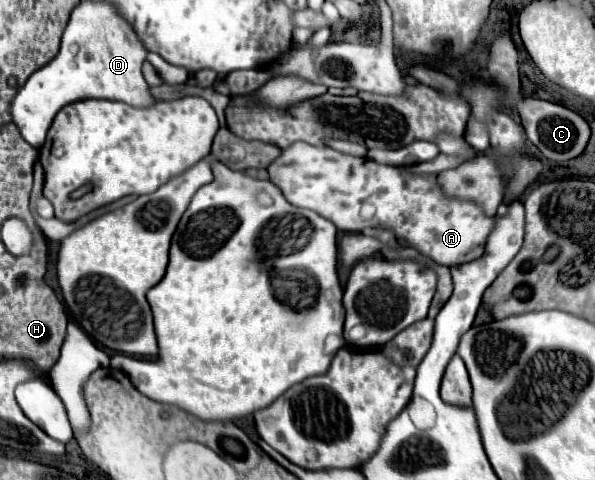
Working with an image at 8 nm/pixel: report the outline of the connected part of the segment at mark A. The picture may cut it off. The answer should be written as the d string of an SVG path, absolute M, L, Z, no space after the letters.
M294 142L286 150L282 150L282 154L268 166L268 174L270 174L270 182L282 190L284 198L290 204L298 208L314 210L316 214L328 218L338 230L342 232L362 232L364 228L394 230L398 240L404 240L422 256L444 266L456 266L460 262L470 262L474 258L480 258L484 254L486 240L498 220L498 216L486 216L482 206L472 200L446 196L440 190L436 176L432 174L430 176L410 174L408 170L378 164L370 158L342 154L330 146L318 148L306 142Z

